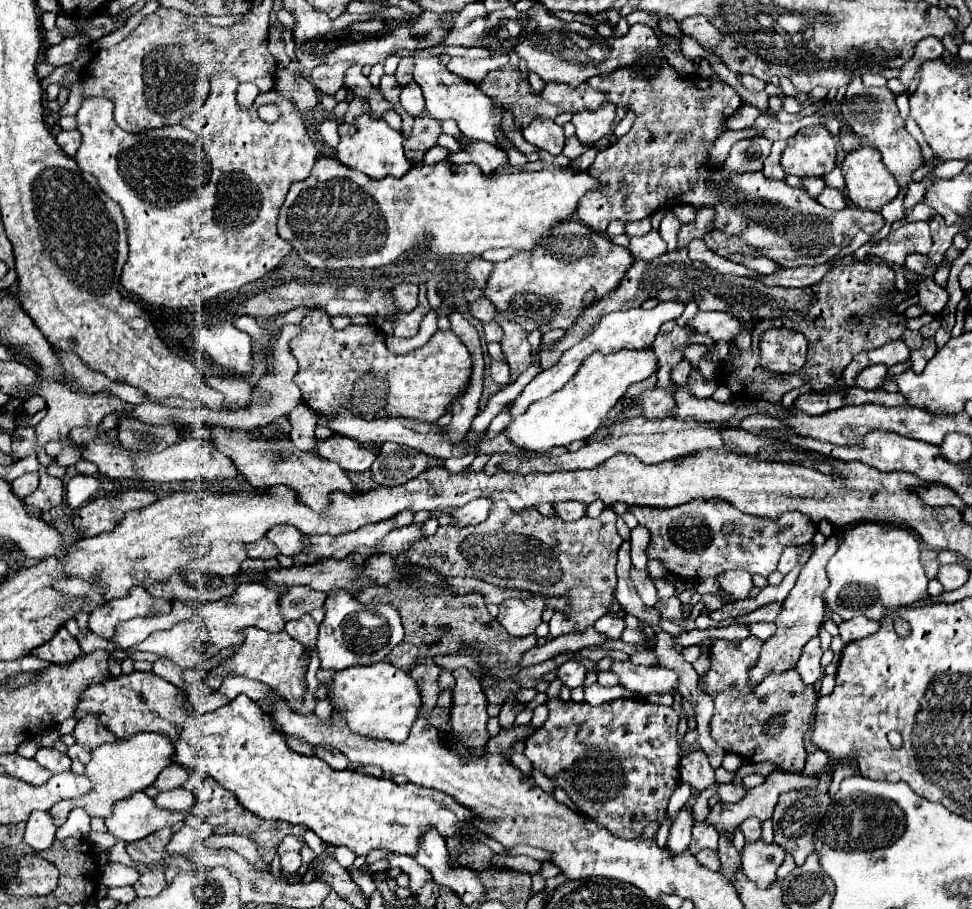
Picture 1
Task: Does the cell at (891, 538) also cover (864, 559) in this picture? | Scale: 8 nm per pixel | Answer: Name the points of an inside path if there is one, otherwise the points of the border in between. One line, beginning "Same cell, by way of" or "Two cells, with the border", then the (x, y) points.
Same cell, by way of (877, 547)

